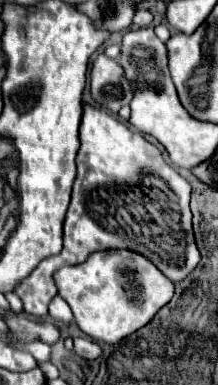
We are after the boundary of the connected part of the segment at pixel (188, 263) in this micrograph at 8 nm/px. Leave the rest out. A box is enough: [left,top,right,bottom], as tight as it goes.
[16,105,200,319]

